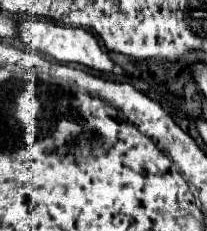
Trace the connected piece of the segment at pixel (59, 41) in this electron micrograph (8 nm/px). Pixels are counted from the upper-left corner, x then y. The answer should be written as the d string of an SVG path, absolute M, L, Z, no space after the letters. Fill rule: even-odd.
M26 19L18 25L18 37L26 45L30 45L34 51L50 55L52 59L56 59L60 63L80 63L80 65L86 65L90 69L106 71L106 73L110 73L114 67L108 53L104 53L100 49L96 37L82 27L64 27L64 25L58 25L50 19Z

